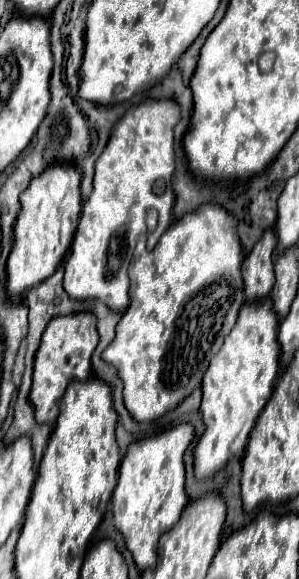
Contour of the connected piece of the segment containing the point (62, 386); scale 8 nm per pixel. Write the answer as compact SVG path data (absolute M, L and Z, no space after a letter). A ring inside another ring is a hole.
M92 311L72 313L66 317L56 317L48 323L42 343L34 361L34 383L32 383L32 405L36 409L36 421L54 425L60 413L62 395L72 379L88 379L92 365L90 357L98 345L96 315Z

